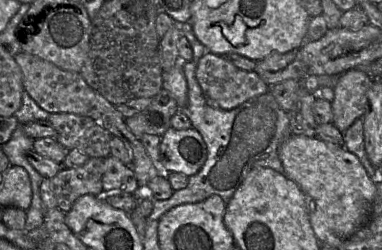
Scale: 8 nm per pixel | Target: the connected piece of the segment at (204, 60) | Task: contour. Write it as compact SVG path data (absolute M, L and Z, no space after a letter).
M207 51L197 61L195 76L204 96L207 99L214 100L218 104L218 106L224 110L234 109L245 101L270 91L270 86L265 81L263 81L256 72L240 69L233 65L225 57L215 55L209 51Z

